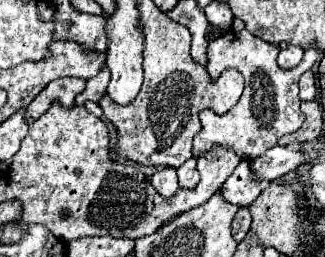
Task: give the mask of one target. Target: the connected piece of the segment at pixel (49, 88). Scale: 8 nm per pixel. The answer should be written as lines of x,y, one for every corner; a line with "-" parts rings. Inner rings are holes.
59,78
59,80
53,80
49,82
35,98
33,102
27,106
27,118
29,122
33,122
35,118
39,118
47,108
49,104
57,98
65,108
71,108
73,106
73,100
77,94
81,94
81,90
85,88
85,80
79,80
79,78

